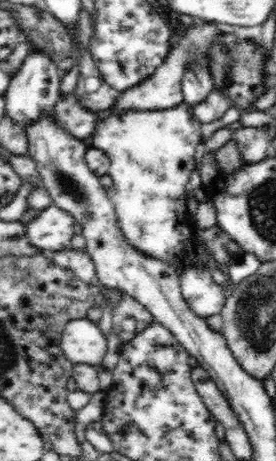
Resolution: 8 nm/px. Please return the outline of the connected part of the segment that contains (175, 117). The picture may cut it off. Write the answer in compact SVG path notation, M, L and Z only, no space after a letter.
M182 102L176 107L157 108L156 111L144 111L143 108L124 108L118 113L106 115L96 125L92 137L92 148L104 152L110 160L107 175L112 178L112 186L108 188L108 197L114 204L118 226L123 235L134 244L139 251L147 255L158 256L176 264L180 271L180 289L183 298L196 315L207 318L218 315L227 301L227 286L214 282L209 267L200 268L188 256L188 241L198 241L198 225L195 216L190 213L186 205L186 187L191 173L195 169L194 153L196 146L202 143L202 123L193 111L193 106Z

